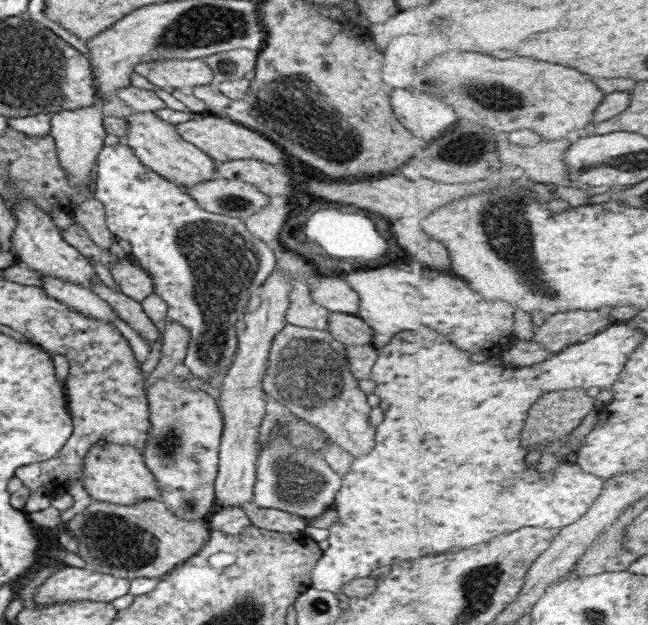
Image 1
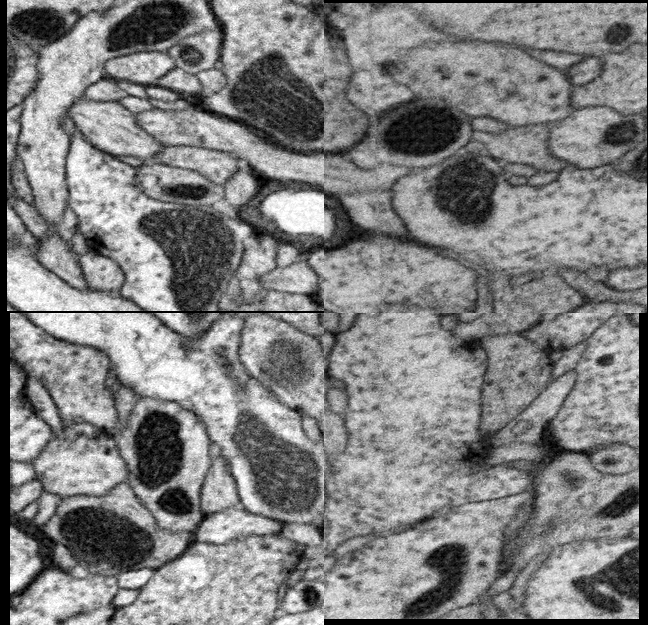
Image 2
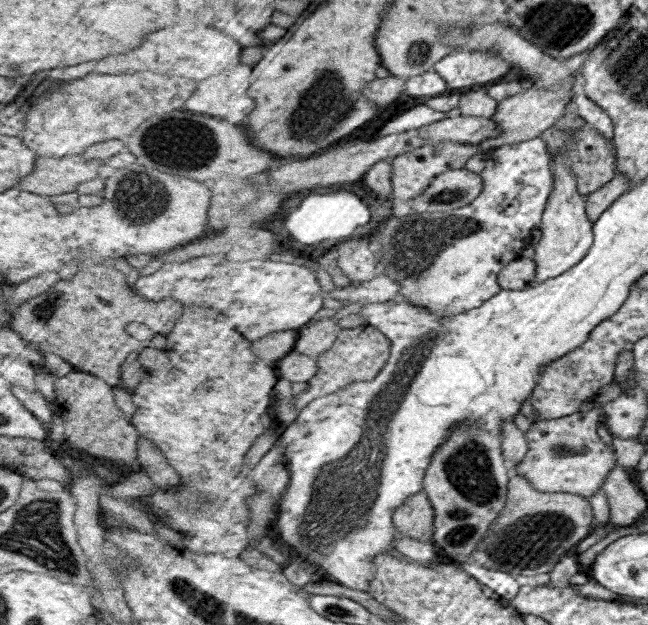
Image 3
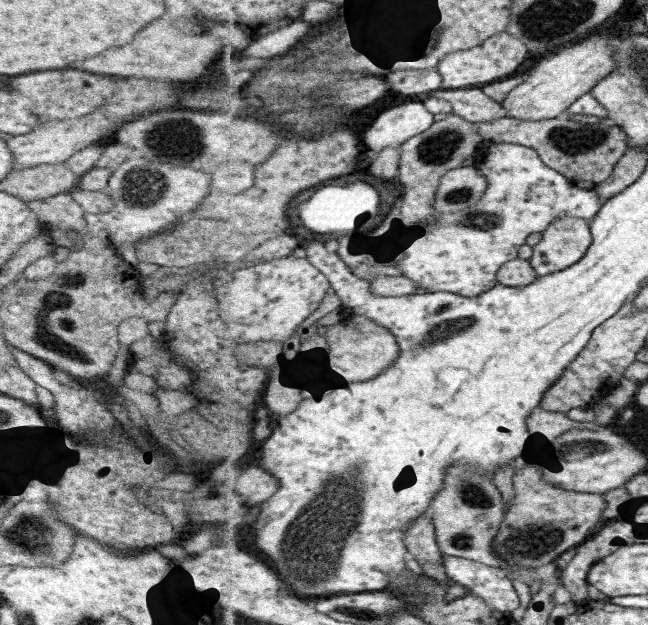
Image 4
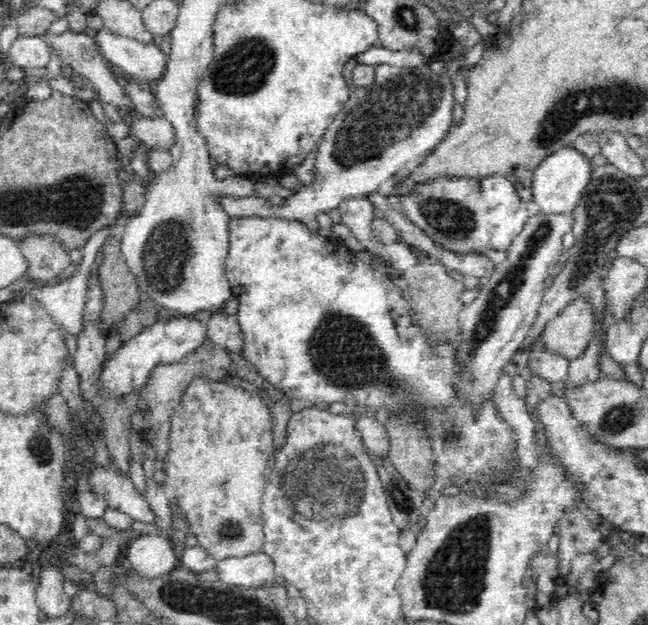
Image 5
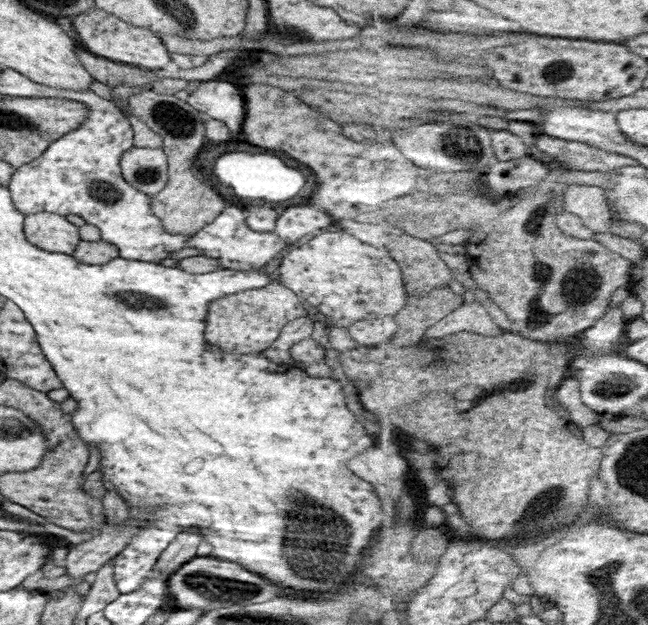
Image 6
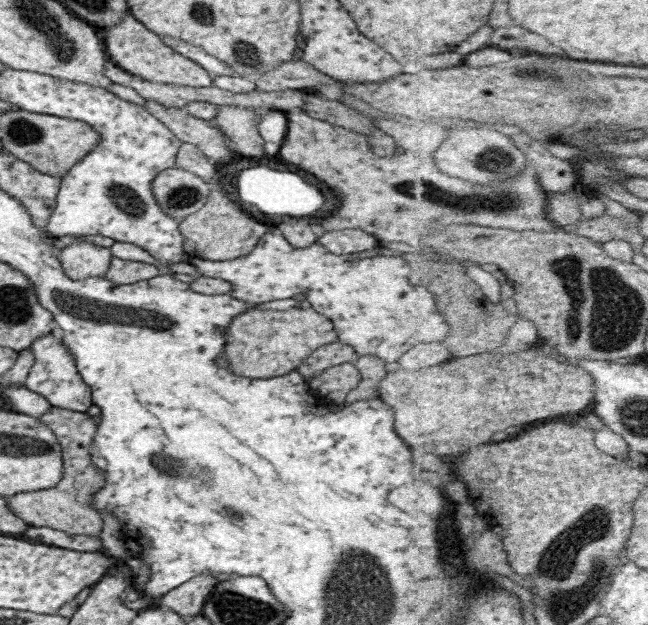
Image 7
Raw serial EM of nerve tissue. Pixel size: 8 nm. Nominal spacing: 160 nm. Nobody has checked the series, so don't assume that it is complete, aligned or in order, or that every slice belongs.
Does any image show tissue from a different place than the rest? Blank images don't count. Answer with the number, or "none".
5

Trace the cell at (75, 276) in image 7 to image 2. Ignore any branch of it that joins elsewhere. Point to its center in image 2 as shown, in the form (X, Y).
(151, 23)

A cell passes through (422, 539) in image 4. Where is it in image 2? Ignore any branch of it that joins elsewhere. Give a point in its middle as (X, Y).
(219, 493)

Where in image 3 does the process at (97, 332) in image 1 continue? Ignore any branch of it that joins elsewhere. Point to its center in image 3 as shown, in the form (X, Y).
(564, 386)

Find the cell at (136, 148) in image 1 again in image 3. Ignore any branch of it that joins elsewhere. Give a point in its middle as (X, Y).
(528, 115)

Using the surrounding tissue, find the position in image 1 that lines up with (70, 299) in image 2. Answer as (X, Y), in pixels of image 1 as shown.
(97, 301)

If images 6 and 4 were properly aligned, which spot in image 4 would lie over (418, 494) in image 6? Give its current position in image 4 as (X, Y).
(199, 521)

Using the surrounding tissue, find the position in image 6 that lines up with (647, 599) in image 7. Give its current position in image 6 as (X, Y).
(618, 568)

